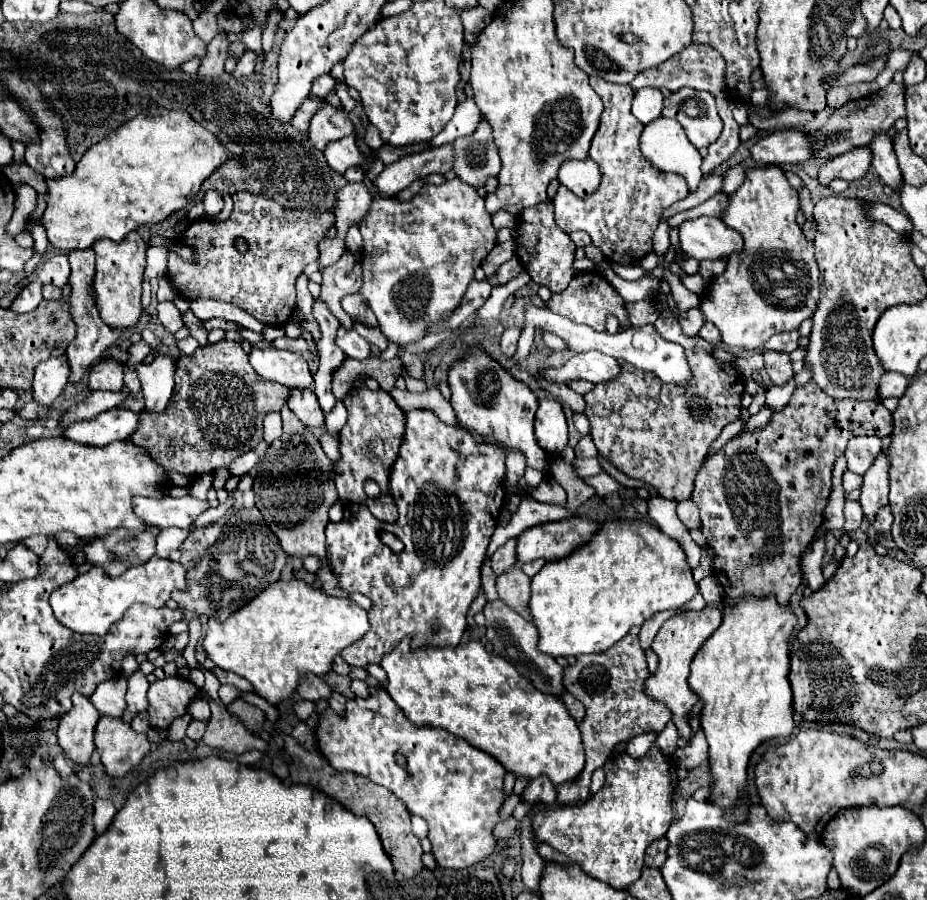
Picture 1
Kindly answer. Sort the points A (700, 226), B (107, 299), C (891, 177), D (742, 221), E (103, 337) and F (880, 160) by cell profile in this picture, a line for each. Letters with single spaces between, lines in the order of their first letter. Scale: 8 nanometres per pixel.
A
B
C F
D
E

